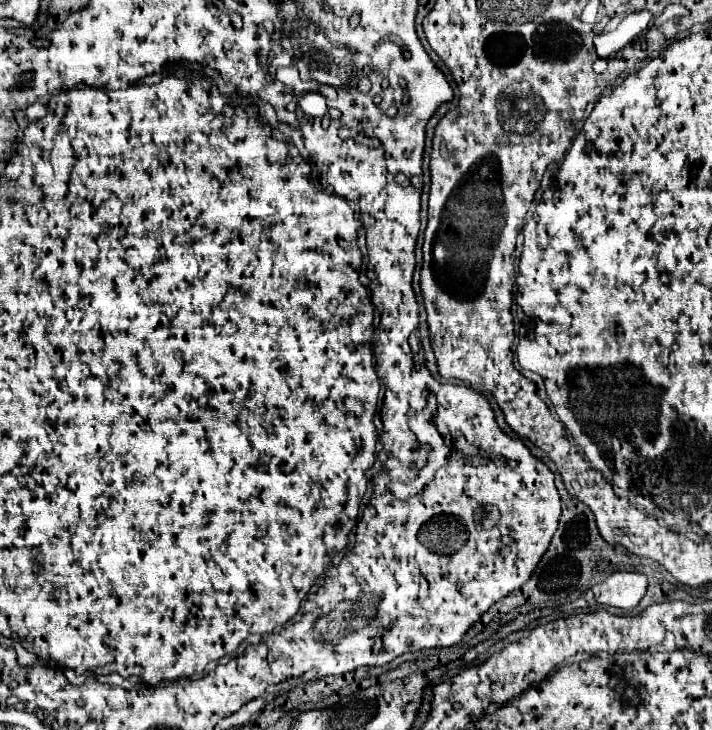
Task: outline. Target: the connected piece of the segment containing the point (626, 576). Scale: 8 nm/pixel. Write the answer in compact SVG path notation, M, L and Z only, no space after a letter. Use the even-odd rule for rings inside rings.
M615 572L599 588L593 588L593 598L597 604L615 606L621 610L633 610L645 596L647 576L637 572Z

